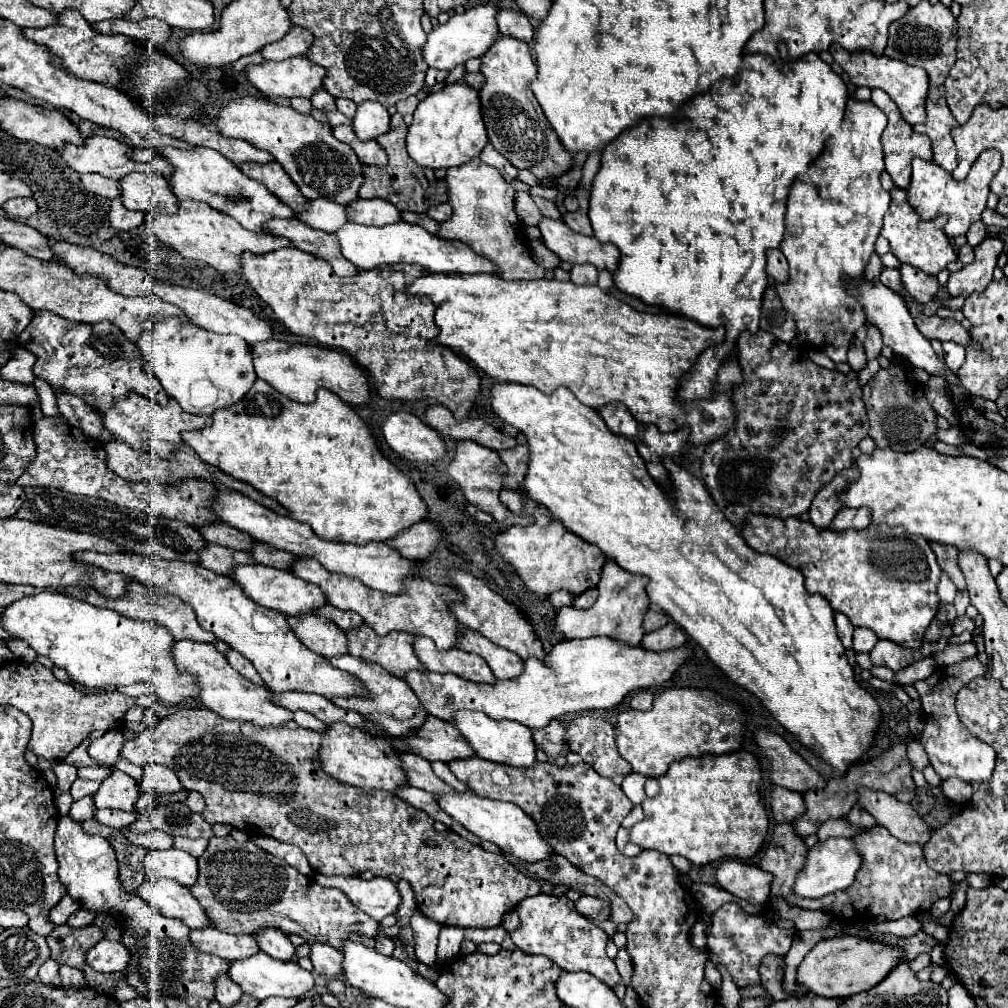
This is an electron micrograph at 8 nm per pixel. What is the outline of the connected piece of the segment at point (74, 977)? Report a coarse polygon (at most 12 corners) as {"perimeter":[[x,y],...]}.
{"perimeter":[[69,965],[59,967],[61,987],[85,987],[85,975]]}

